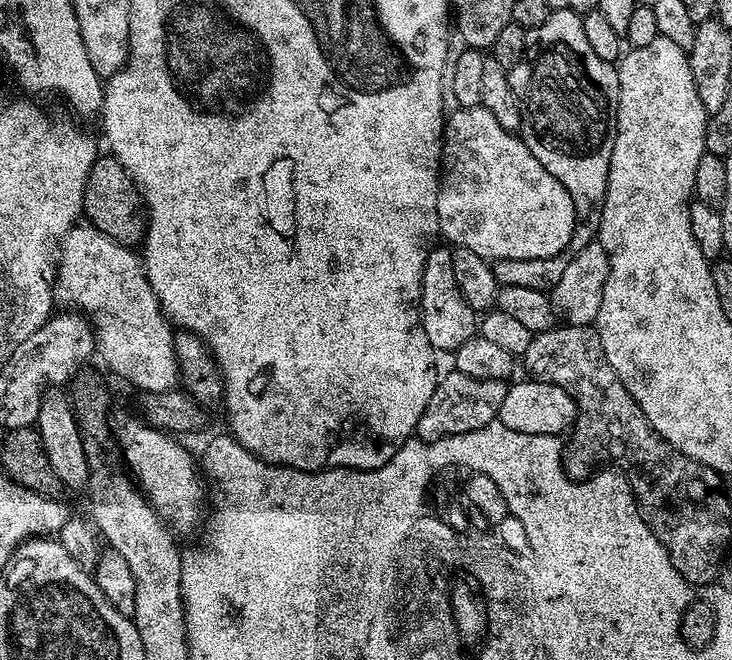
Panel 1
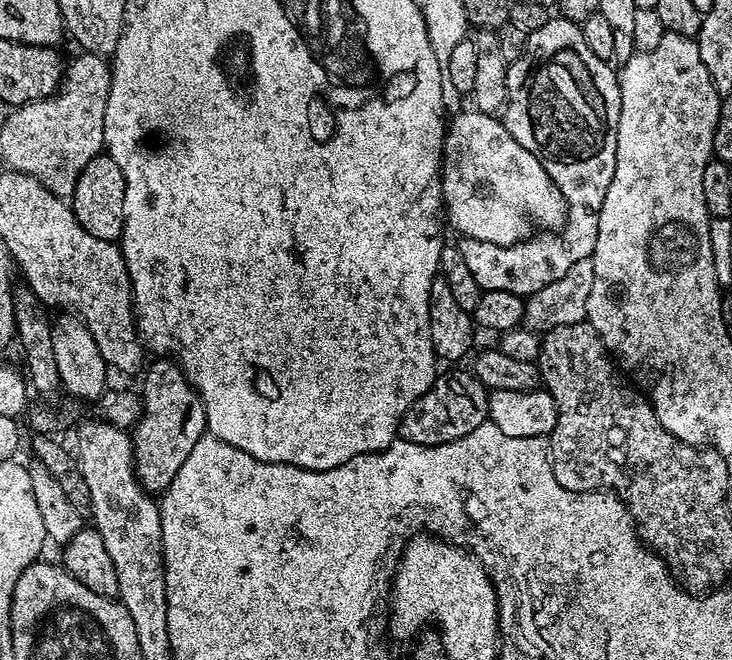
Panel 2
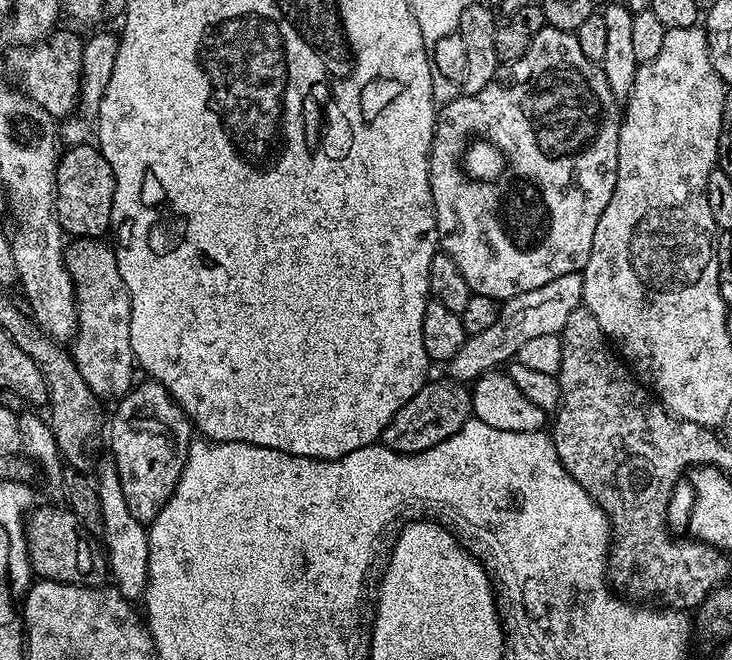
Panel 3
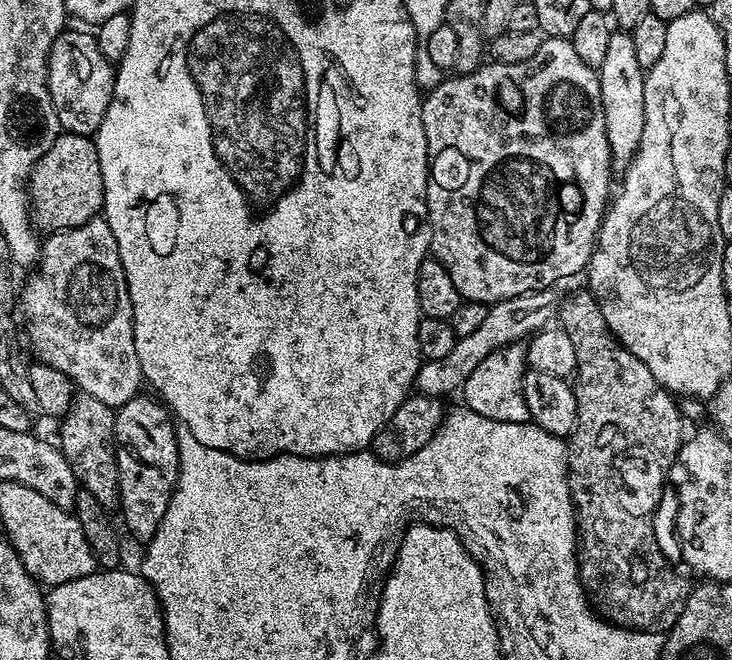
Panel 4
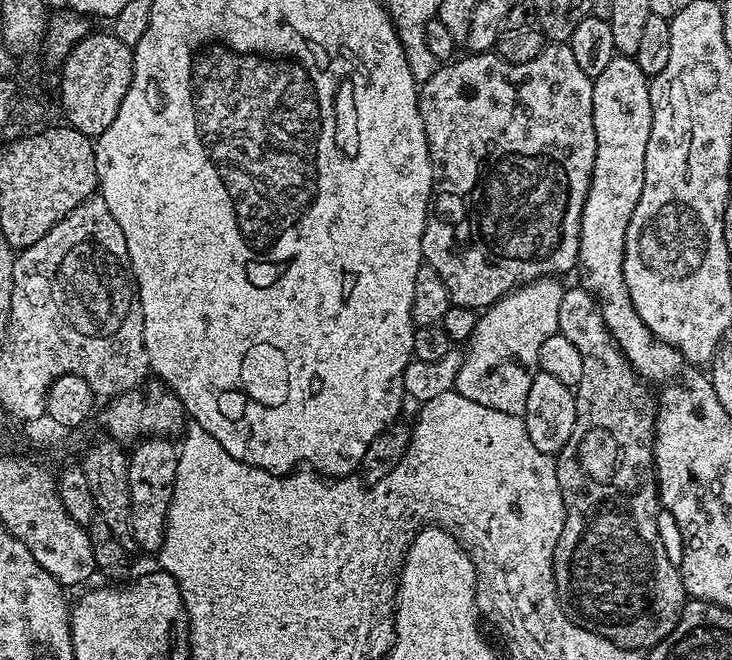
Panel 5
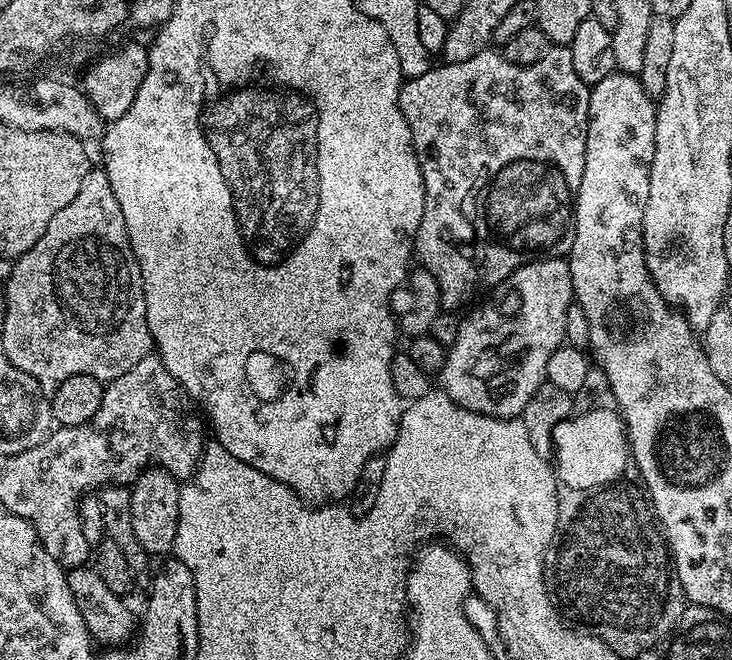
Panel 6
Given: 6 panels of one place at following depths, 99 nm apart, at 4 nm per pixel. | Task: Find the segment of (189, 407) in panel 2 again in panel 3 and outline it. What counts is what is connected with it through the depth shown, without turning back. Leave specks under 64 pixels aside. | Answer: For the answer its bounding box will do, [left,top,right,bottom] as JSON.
[110,382,194,524]

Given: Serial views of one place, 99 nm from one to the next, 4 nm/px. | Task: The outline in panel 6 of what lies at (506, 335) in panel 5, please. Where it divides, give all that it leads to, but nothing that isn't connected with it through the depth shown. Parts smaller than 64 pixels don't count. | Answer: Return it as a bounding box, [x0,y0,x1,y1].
[442,256,574,420]

